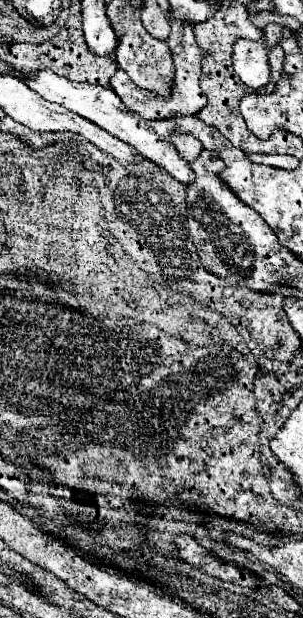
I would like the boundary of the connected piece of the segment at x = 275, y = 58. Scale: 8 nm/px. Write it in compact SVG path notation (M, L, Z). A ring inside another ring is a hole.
M278 43L270 47L270 51L268 51L268 63L270 63L270 83L266 87L262 87L260 93L270 93L270 89L276 87L276 81L280 77L282 63L284 63L284 51L282 51L282 47Z

